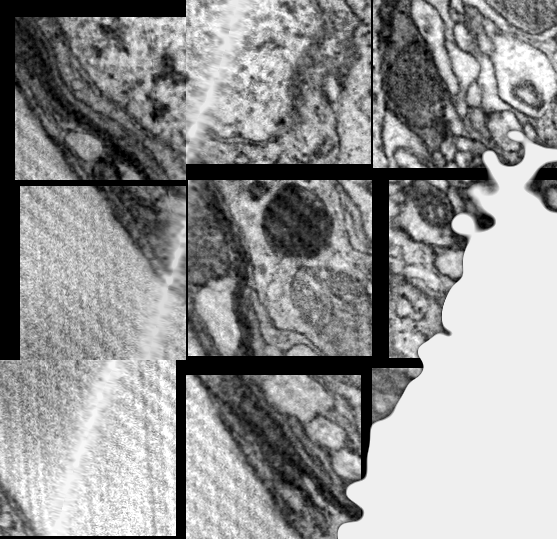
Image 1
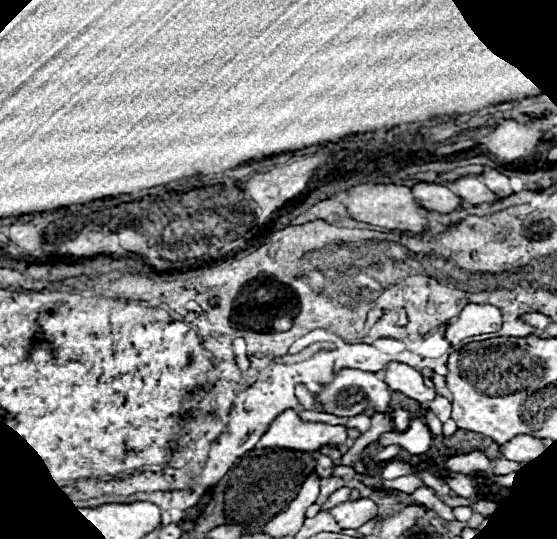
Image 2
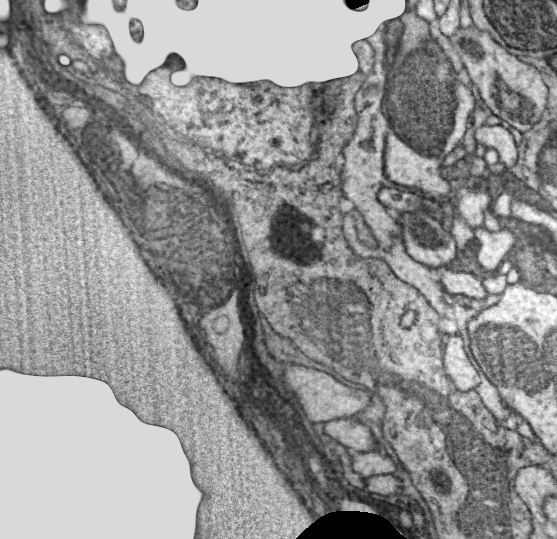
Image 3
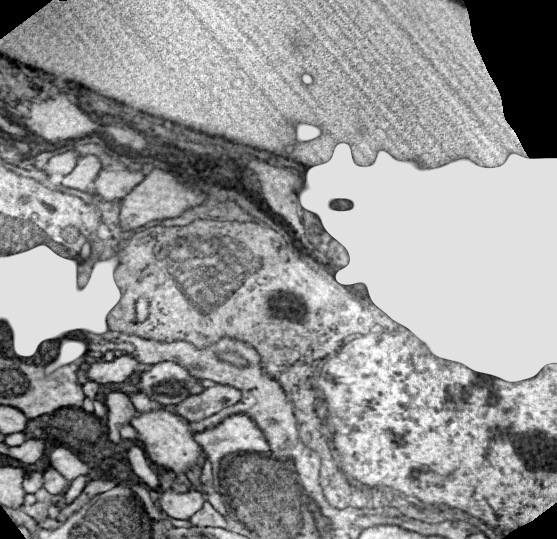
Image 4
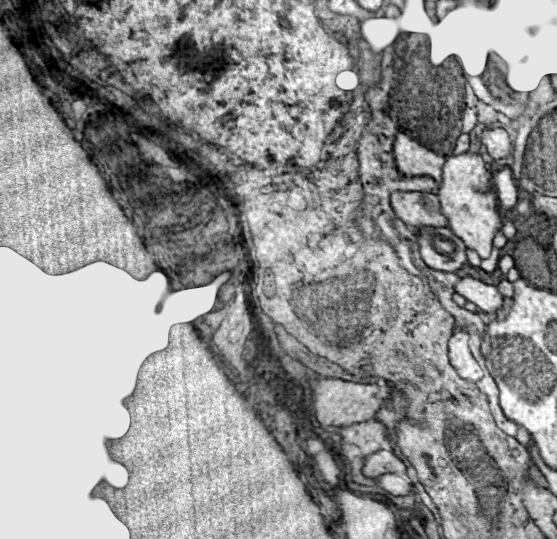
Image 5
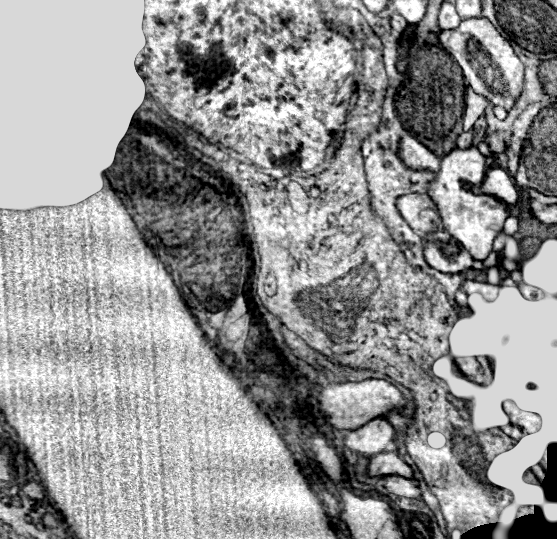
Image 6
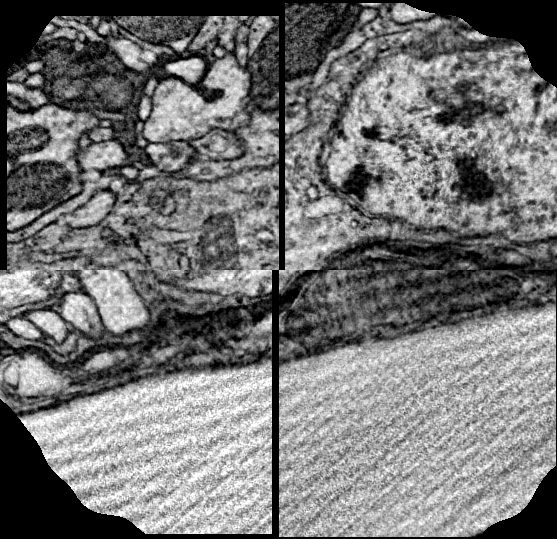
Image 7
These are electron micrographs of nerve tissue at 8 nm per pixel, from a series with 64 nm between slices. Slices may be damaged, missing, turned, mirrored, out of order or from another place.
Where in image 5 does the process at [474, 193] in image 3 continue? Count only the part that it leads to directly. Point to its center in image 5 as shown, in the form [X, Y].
[467, 197]

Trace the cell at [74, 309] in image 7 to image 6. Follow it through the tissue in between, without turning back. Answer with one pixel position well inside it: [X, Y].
[378, 436]

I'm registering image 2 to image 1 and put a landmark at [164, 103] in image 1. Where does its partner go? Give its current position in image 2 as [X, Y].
[53, 319]

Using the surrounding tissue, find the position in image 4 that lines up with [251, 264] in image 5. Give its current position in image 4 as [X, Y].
[304, 257]

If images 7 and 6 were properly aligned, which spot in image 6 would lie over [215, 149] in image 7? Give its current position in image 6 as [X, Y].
[423, 222]

